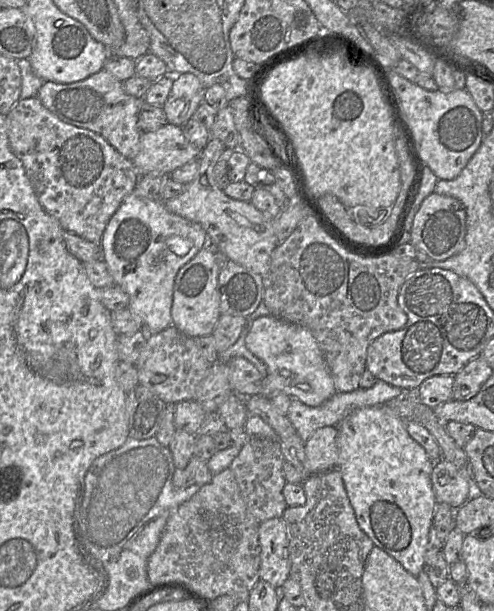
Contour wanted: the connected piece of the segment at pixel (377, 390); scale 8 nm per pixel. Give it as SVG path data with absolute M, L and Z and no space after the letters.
M377 380L374 386L368 389L358 388L352 392L336 392L329 400L318 407L310 407L303 404L297 398L291 398L286 417L290 420L301 440L305 443L310 436L319 428L336 426L341 420L352 412L376 405L386 404L396 398L402 398L407 392L402 389Z

